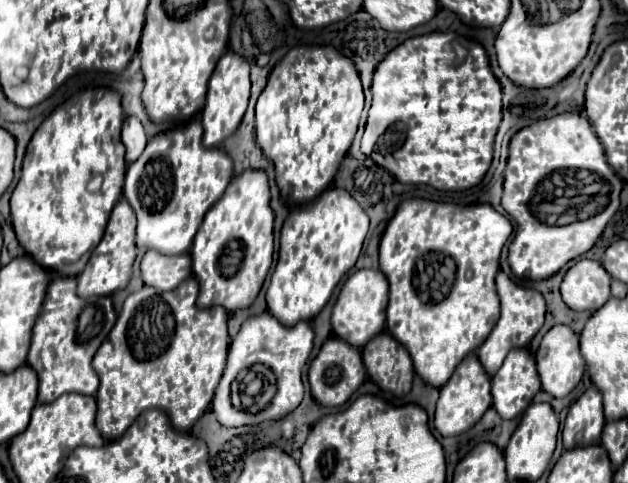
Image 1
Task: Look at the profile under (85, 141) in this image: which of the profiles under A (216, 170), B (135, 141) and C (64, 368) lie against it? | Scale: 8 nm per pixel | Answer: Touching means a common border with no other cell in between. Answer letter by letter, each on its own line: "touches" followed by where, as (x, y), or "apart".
A: touches (124, 179)
B: touches (120, 130)
C: touches (65, 275)

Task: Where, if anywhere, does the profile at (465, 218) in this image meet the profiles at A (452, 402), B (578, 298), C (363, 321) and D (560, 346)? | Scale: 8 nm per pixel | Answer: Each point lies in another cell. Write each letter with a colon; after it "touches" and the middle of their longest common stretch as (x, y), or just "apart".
A: touches (456, 366)
B: apart
C: touches (388, 296)
D: apart

